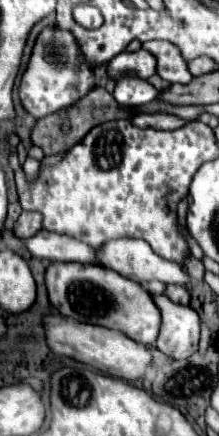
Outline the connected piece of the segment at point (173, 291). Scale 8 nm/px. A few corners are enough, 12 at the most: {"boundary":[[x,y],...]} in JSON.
{"boundary":[[168,285],[164,295],[180,305],[190,303],[184,287]]}

